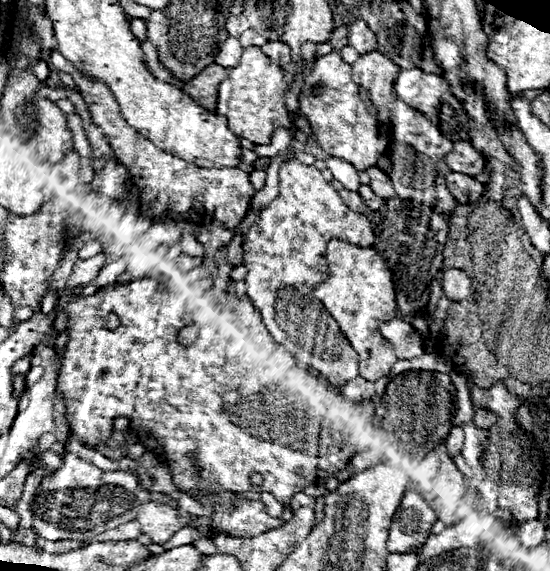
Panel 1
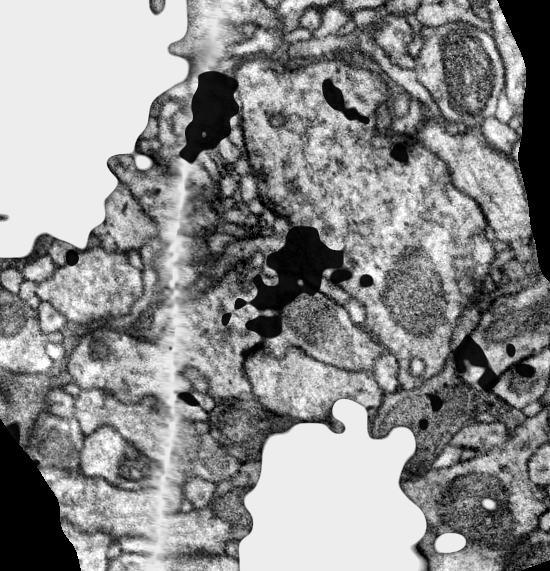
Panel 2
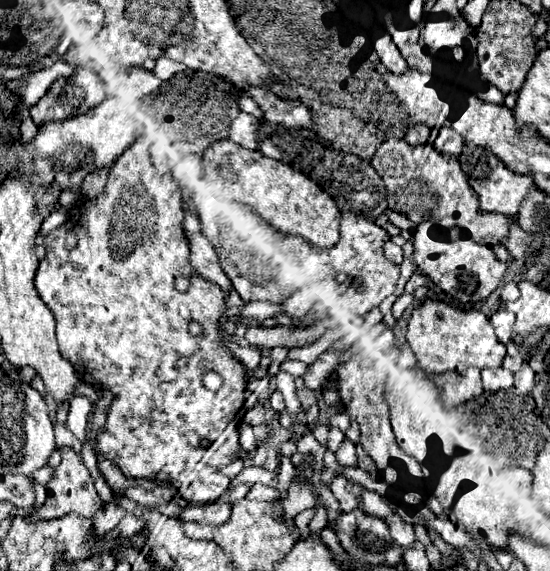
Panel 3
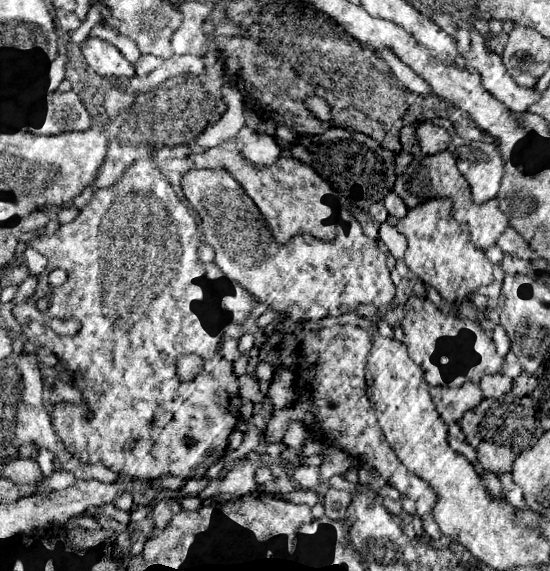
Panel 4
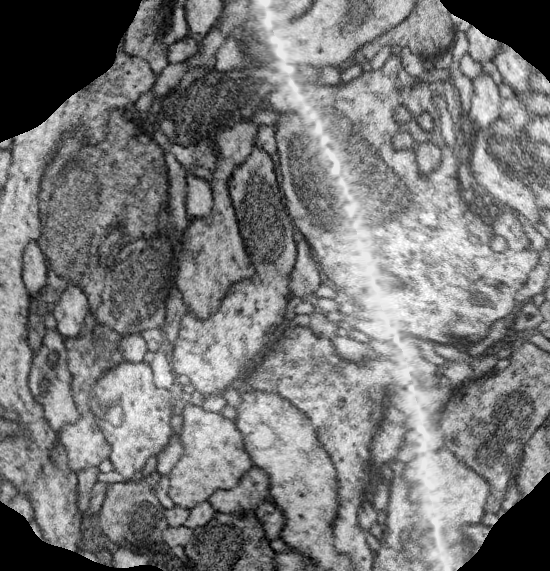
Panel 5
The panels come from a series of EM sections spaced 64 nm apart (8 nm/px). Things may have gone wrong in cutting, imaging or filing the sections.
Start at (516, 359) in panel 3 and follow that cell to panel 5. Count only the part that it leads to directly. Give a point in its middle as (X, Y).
(176, 516)

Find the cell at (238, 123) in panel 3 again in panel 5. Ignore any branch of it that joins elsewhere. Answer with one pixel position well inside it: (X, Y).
(200, 201)

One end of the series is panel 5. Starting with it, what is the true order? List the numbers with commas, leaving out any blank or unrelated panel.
5, 4, 1, 2, 3

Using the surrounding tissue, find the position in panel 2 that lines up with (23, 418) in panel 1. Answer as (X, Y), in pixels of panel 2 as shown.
(363, 24)

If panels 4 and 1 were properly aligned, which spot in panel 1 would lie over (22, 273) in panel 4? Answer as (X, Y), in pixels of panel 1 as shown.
(251, 512)

